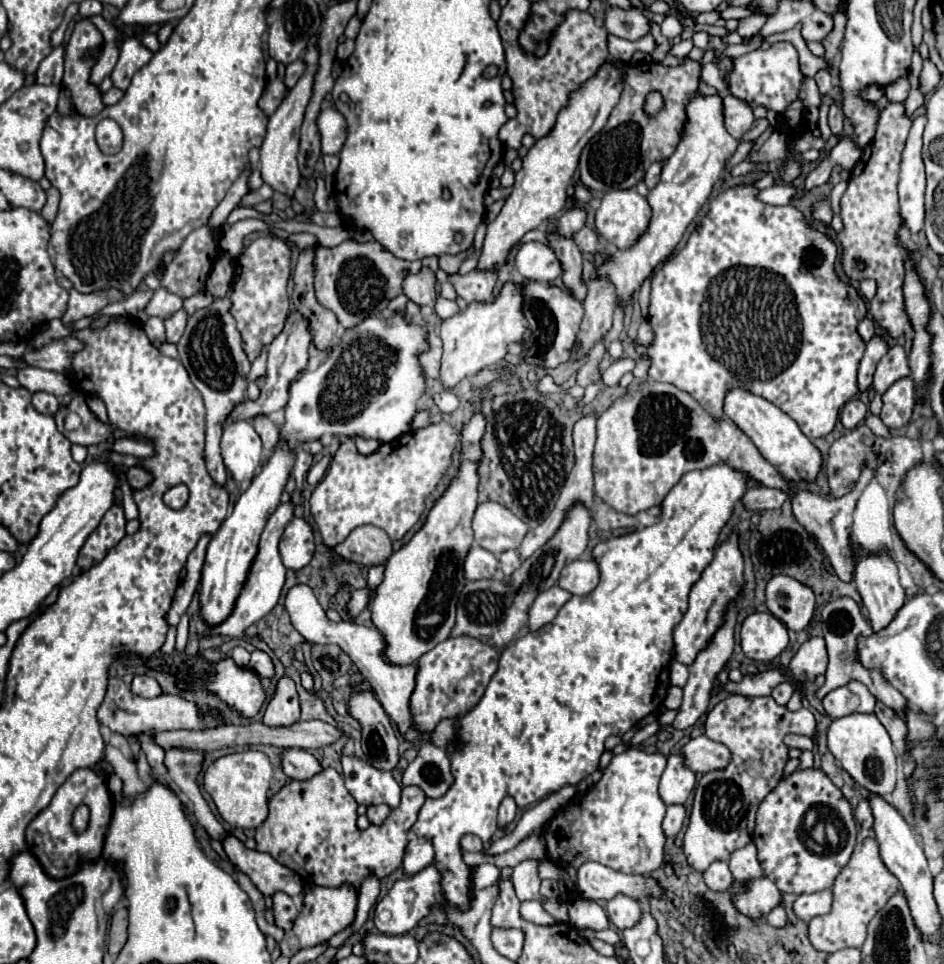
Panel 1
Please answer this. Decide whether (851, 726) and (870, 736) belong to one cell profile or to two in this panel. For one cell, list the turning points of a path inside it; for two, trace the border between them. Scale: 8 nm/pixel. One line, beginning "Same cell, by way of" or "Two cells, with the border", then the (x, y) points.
Same cell, by way of (867, 728)

